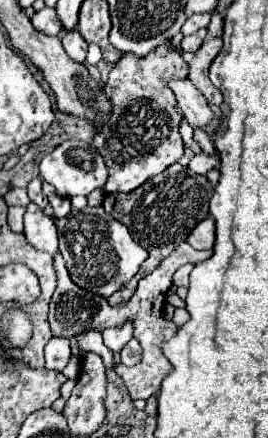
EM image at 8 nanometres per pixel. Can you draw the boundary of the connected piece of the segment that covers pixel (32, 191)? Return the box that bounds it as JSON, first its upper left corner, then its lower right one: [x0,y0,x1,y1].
[28,177,48,209]

